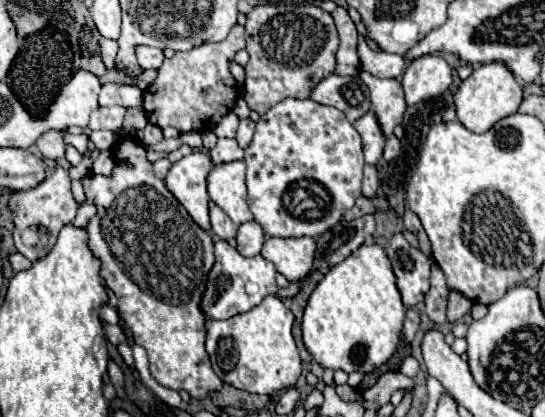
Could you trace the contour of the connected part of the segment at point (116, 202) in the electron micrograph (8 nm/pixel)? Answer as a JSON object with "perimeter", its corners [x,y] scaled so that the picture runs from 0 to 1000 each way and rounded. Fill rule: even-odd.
{"perimeter":[[[220,338],[209,357],[213,396],[206,410],[206,424],[154,424],[154,458],[158,477],[176,487],[180,511],[161,535],[165,559],[165,597],[176,616],[187,626],[183,659],[191,664],[194,683],[209,698],[217,717],[217,746],[224,751],[231,779],[246,799],[246,818],[261,827],[275,861],[275,894],[294,923],[330,938],[338,933],[349,952],[371,957],[389,938],[407,933],[404,904],[393,899],[385,880],[382,847],[374,837],[374,755],[367,751],[367,712],[378,688],[382,650],[393,635],[393,583],[385,564],[356,535],[356,525],[345,516],[341,501],[323,482],[323,472],[305,453],[301,434],[286,429],[279,410],[279,391],[268,381],[268,362],[250,338]],[[235,381],[242,400],[220,396],[220,386]]]}

